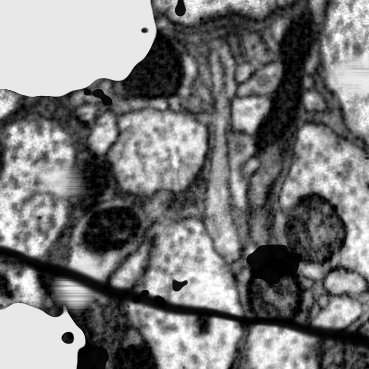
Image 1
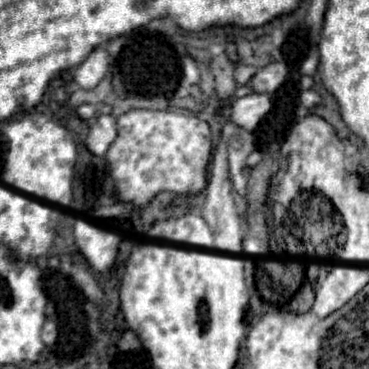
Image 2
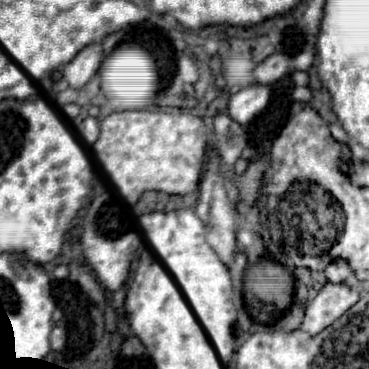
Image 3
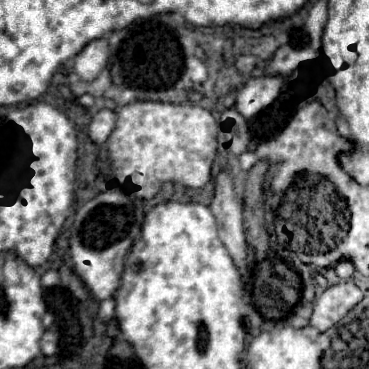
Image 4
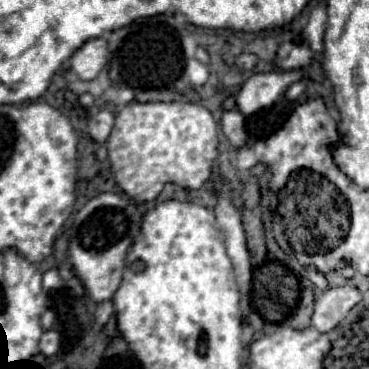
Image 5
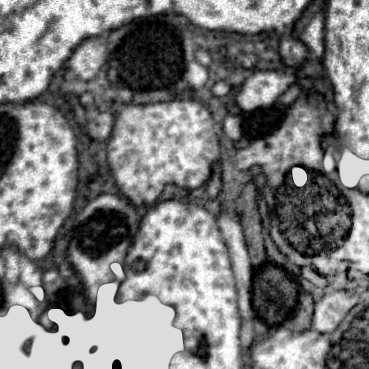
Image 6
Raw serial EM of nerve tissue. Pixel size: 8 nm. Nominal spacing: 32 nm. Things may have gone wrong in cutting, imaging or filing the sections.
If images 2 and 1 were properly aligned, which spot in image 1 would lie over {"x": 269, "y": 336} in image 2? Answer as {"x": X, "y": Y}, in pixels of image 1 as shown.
{"x": 269, "y": 334}

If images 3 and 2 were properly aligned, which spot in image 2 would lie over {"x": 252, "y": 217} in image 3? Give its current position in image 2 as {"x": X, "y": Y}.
{"x": 257, "y": 225}

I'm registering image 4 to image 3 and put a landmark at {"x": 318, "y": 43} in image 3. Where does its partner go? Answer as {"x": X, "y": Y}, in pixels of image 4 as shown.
{"x": 322, "y": 40}

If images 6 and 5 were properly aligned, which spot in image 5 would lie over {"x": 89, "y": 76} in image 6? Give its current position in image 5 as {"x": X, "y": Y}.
{"x": 89, "y": 76}

